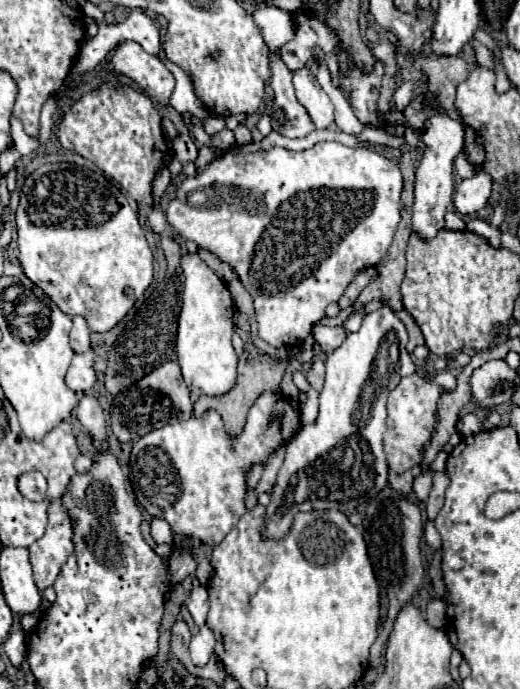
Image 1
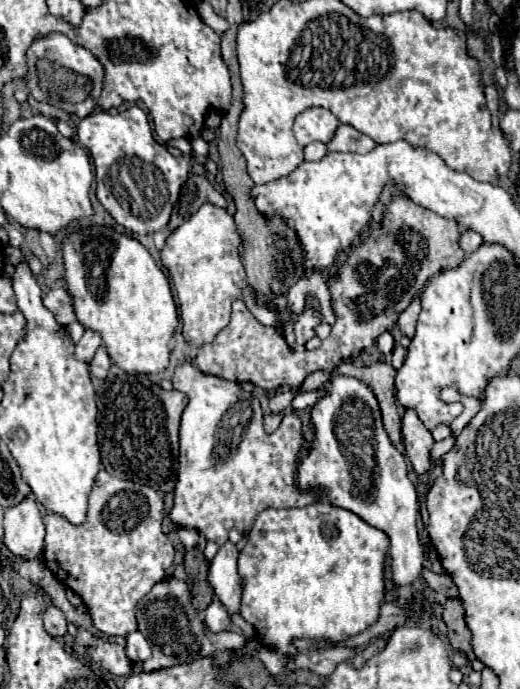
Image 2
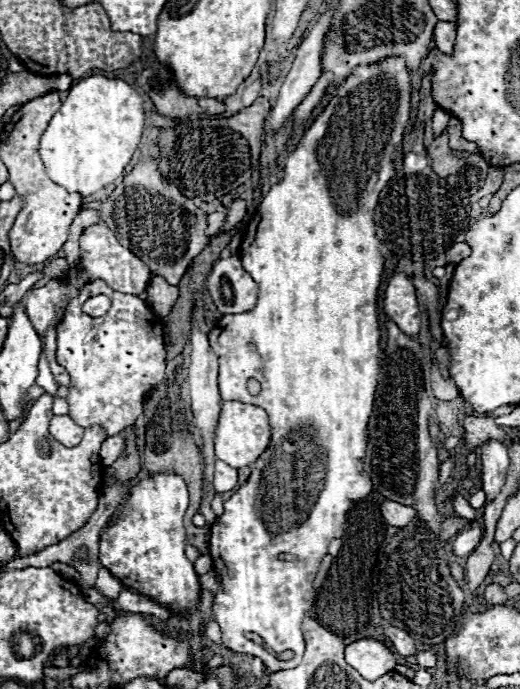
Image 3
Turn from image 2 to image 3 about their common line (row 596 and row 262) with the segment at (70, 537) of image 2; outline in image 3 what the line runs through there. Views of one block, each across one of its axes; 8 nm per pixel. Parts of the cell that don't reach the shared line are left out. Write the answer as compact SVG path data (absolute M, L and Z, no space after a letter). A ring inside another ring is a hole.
M104 222L88 228L84 232L84 236L80 236L80 252L82 252L82 260L80 260L78 268L80 268L82 284L104 278L104 282L116 292L140 294L142 290L146 290L146 286L152 278L148 272L148 266L140 258L136 258L128 248L120 246L114 232L110 232Z

